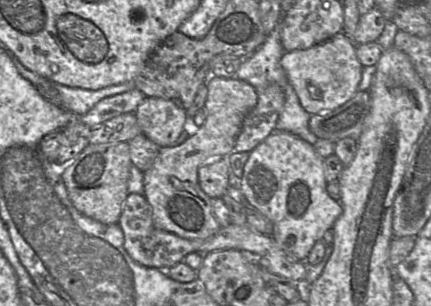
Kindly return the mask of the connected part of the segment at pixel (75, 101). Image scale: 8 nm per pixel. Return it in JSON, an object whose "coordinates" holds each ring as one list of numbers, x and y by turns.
{"coordinates":[[133,81,111,85,99,90,89,90,55,84,59,94,60,107,78,115,84,115,100,100,130,91,135,88]]}

